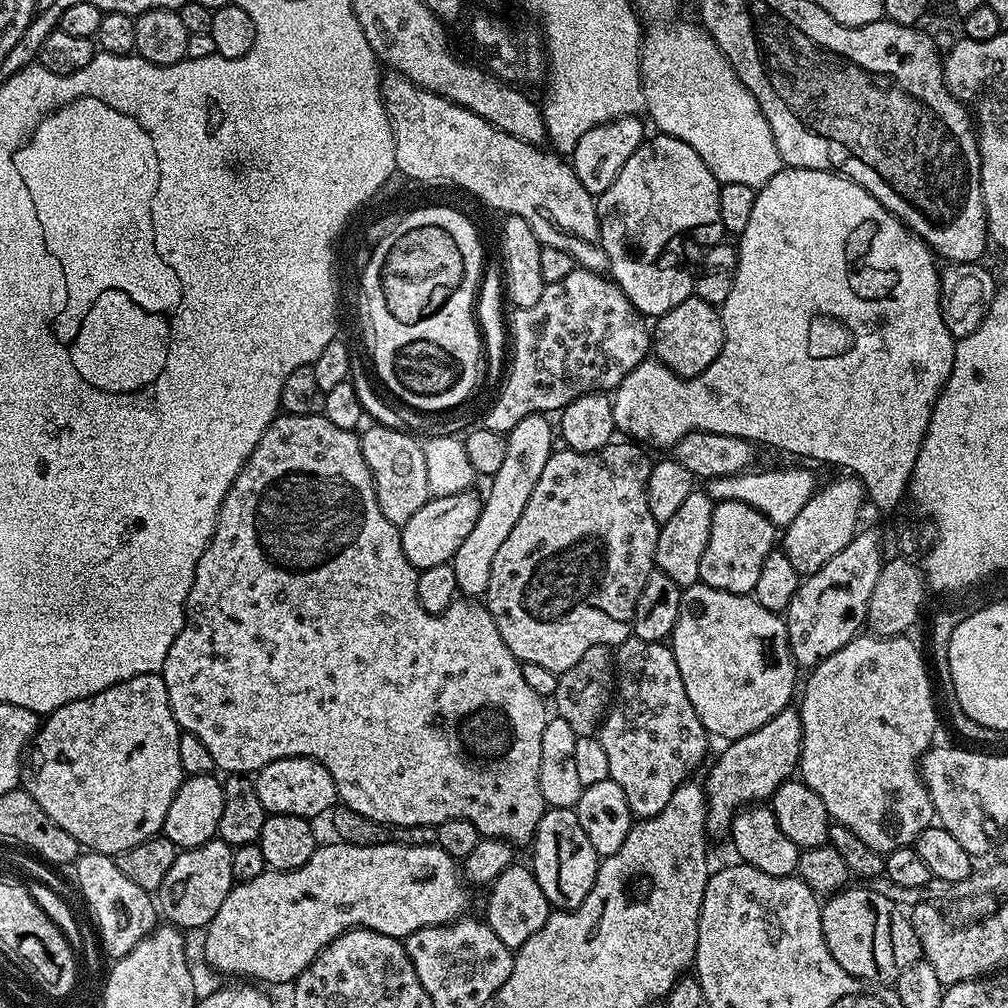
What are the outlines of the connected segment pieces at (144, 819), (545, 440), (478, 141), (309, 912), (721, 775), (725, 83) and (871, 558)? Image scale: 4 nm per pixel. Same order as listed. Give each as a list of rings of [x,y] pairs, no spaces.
[[[139,672],[137,676],[128,676],[125,681],[120,681],[116,685],[110,686],[108,689],[102,690],[93,696],[82,698],[70,702],[68,705],[59,706],[53,712],[43,717],[40,729],[32,737],[24,754],[24,759],[20,765],[20,784],[23,791],[30,794],[30,798],[34,798],[34,802],[38,802],[38,806],[42,806],[42,810],[46,810],[46,814],[50,814],[50,818],[54,818],[54,822],[58,822],[58,826],[62,826],[62,830],[66,830],[66,834],[71,834],[77,842],[79,842],[81,849],[89,852],[101,852],[104,856],[115,858],[122,850],[130,850],[130,846],[138,846],[138,842],[146,842],[150,837],[157,835],[163,829],[164,819],[166,818],[166,810],[170,810],[170,802],[174,802],[174,794],[178,794],[180,783],[186,778],[186,773],[182,762],[178,759],[178,738],[180,737],[182,729],[176,724],[176,720],[172,717],[170,710],[170,698],[166,694],[166,682],[160,672]]]
[[[544,414],[527,416],[514,426],[514,430],[506,433],[506,458],[498,474],[490,477],[489,484],[492,485],[488,488],[488,497],[483,497],[474,530],[462,538],[462,546],[458,546],[450,561],[461,597],[480,598],[487,593],[494,554],[498,554],[502,542],[506,542],[510,530],[514,530],[518,518],[522,518],[522,510],[526,510],[526,502],[530,502],[530,494],[534,494],[534,486],[538,486],[538,478],[542,478],[542,469],[553,454],[554,424],[548,420],[551,419]]]
[[[391,70],[381,75],[380,96],[384,99],[386,114],[391,114],[393,123],[396,124],[397,155],[405,172],[421,179],[435,179],[442,184],[450,182],[456,188],[465,188],[482,203],[497,208],[500,214],[517,216],[525,220],[530,230],[534,230],[541,245],[570,254],[579,267],[601,274],[608,272],[608,259],[602,246],[596,200],[593,193],[588,192],[586,186],[582,186],[582,182],[578,182],[576,171],[567,159],[561,158],[552,150],[543,152],[545,150],[543,147],[522,142],[522,138],[514,138],[498,130],[478,114],[430,90],[419,88],[405,76],[400,76]]]
[[[343,842],[331,843],[321,843],[310,862],[301,868],[289,872],[266,870],[258,874],[258,878],[250,878],[250,882],[233,883],[226,894],[226,902],[218,906],[218,914],[214,914],[207,928],[203,929],[205,962],[220,972],[244,976],[240,978],[252,982],[288,986],[311,966],[326,945],[351,928],[369,928],[378,934],[406,938],[420,928],[449,924],[451,920],[459,920],[465,915],[469,889],[461,865],[435,844],[354,846]]]
[[[789,706],[758,730],[740,736],[727,745],[728,749],[713,762],[708,777],[702,780],[704,797],[708,799],[706,826],[713,837],[727,837],[732,819],[741,808],[771,801],[774,790],[778,790],[782,782],[793,779],[800,763],[803,737],[799,711]]]
[[[680,24],[676,32],[652,32],[643,37],[640,46],[640,77],[644,83],[644,106],[647,119],[657,133],[673,136],[706,162],[710,174],[719,184],[739,182],[742,186],[759,189],[774,174],[778,174],[782,161],[774,134],[770,134],[770,122],[762,114],[754,94],[742,86],[738,74],[732,69],[732,63],[722,54],[722,50],[712,41],[712,37],[703,27],[692,24]]]
[[[874,529],[857,531],[846,550],[838,550],[822,570],[801,579],[784,616],[792,659],[801,669],[811,670],[849,644],[865,627],[870,593],[882,563],[882,536]]]

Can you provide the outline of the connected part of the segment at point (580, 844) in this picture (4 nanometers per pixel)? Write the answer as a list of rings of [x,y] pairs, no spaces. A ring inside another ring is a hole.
[[[545,810],[538,822],[538,830],[532,836],[530,851],[532,873],[538,878],[538,886],[542,886],[542,894],[546,894],[553,909],[572,912],[586,902],[586,894],[590,894],[590,886],[594,886],[594,878],[600,869],[601,857],[597,856],[590,838],[586,838],[586,830],[582,830],[582,822],[578,822],[575,810]]]

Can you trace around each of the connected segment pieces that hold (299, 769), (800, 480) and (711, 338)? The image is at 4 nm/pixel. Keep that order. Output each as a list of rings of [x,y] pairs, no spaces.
[[[304,756],[294,758],[282,758],[278,762],[270,762],[265,768],[255,773],[254,783],[258,790],[258,802],[262,802],[265,813],[273,816],[301,816],[303,820],[311,821],[312,816],[320,816],[329,811],[337,803],[336,783],[334,778],[316,760],[307,760]]]
[[[768,468],[765,472],[756,471],[745,470],[733,476],[719,476],[709,480],[706,484],[707,494],[714,502],[746,502],[746,506],[758,510],[777,529],[783,530],[790,522],[794,522],[794,517],[802,511],[802,506],[810,502],[812,493],[818,487],[817,481],[814,482],[811,472],[804,468]]]
[[[695,294],[687,296],[682,302],[678,302],[678,306],[674,306],[674,310],[655,317],[654,327],[650,332],[650,348],[655,359],[665,364],[676,376],[685,378],[702,374],[702,370],[706,370],[706,366],[710,366],[710,362],[714,362],[714,358],[718,358],[723,345],[724,319],[720,316],[720,308],[710,302],[702,302],[702,298],[698,298]]]

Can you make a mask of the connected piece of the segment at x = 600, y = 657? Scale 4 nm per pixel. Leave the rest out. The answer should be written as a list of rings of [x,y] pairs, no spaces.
[[[599,644],[590,646],[590,650],[586,650],[586,654],[582,654],[582,658],[578,658],[578,662],[574,662],[574,666],[570,666],[570,670],[559,673],[554,697],[554,703],[556,703],[554,712],[555,715],[566,718],[566,722],[570,722],[570,730],[574,730],[577,736],[596,736],[613,699],[614,652],[609,645]]]

